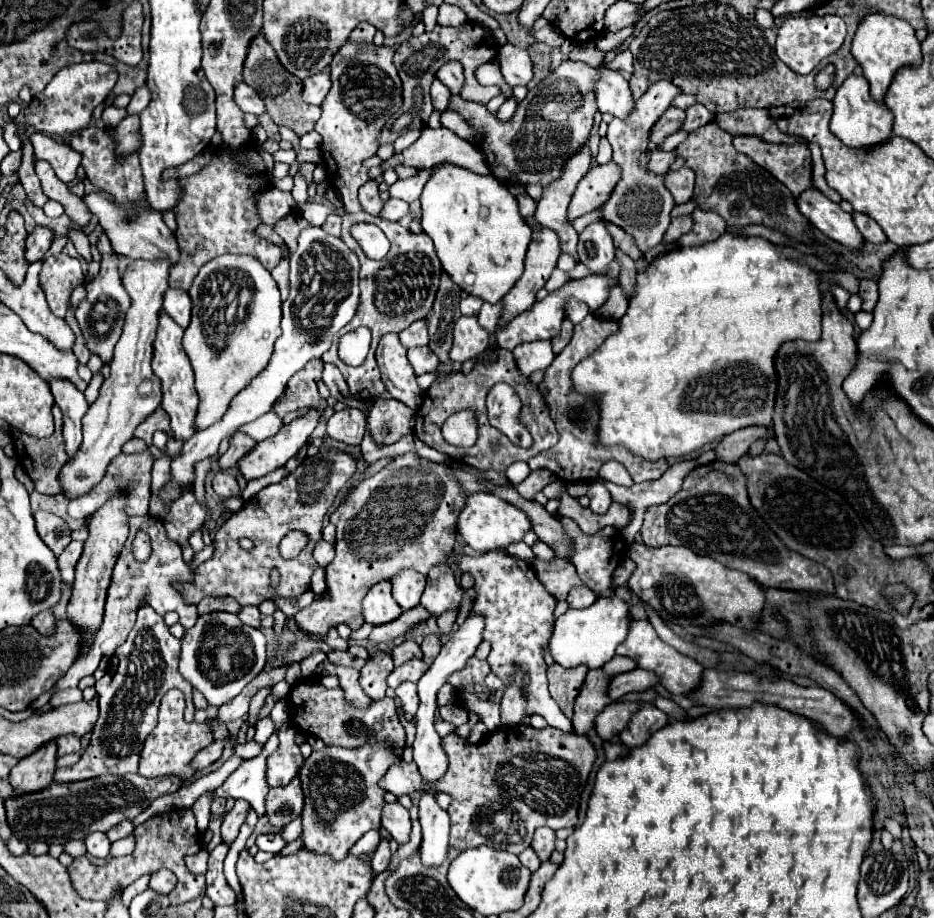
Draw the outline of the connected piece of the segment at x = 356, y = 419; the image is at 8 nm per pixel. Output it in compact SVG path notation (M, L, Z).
M343 409L327 421L327 435L347 445L361 445L365 435L365 415L359 409Z

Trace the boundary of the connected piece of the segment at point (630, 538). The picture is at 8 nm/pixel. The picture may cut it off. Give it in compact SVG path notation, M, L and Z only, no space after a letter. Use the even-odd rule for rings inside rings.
M705 451L693 461L677 461L677 463L673 463L667 469L667 473L663 473L663 477L659 481L637 483L637 485L629 487L629 489L621 487L621 485L615 485L615 483L609 483L609 481L603 481L603 485L611 493L613 501L633 507L632 521L621 530L621 535L626 544L631 545L634 543L635 536L643 525L643 517L647 507L667 503L675 493L679 493L685 475L691 469L695 469L695 465L699 465L699 463L705 465L705 463L711 463L711 461L713 461L713 451Z

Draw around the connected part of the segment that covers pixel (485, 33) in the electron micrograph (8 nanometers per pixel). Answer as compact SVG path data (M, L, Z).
M467 21L461 27L441 27L441 25L437 25L431 33L423 33L419 37L409 37L405 43L401 43L401 47L395 51L393 63L395 63L395 67L399 71L401 81L403 81L405 103L403 100L402 108L387 121L387 125L383 128L383 135L381 135L381 143L393 144L399 137L399 133L391 132L390 127L399 116L413 109L415 105L415 101L413 101L415 87L423 89L423 105L417 111L415 127L423 127L425 125L425 121L429 119L434 111L434 106L431 105L431 97L429 97L429 87L431 87L431 83L433 83L439 67L445 65L449 59L451 61L459 61L463 65L463 69L465 69L465 75L467 75L467 97L465 97L465 101L475 101L475 103L487 105L501 91L499 91L499 87L483 87L483 85L479 85L477 79L475 79L475 75L473 75L473 71L479 65L493 61L495 57L497 57L497 41L495 41L493 33L489 29L485 29L483 25L473 23L473 21Z

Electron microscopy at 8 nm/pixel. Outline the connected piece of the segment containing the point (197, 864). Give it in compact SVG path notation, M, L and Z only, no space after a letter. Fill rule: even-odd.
M201 849L199 853L187 857L187 869L191 869L191 873L203 875L207 871L207 857L209 857L209 853L205 849Z

